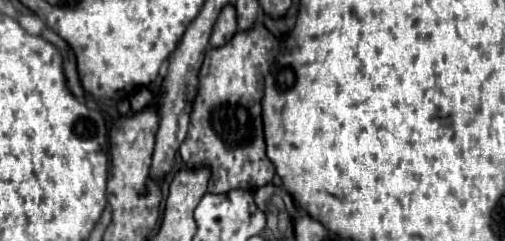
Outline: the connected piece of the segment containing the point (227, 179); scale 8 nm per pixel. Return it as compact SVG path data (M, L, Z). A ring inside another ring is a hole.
M257 24L253 30L237 32L225 46L211 48L203 60L199 90L193 102L189 132L181 146L181 158L191 170L203 166L211 168L207 188L211 194L223 194L235 188L255 192L275 176L275 168L265 154L261 98L263 78L277 52L279 40L263 24Z

